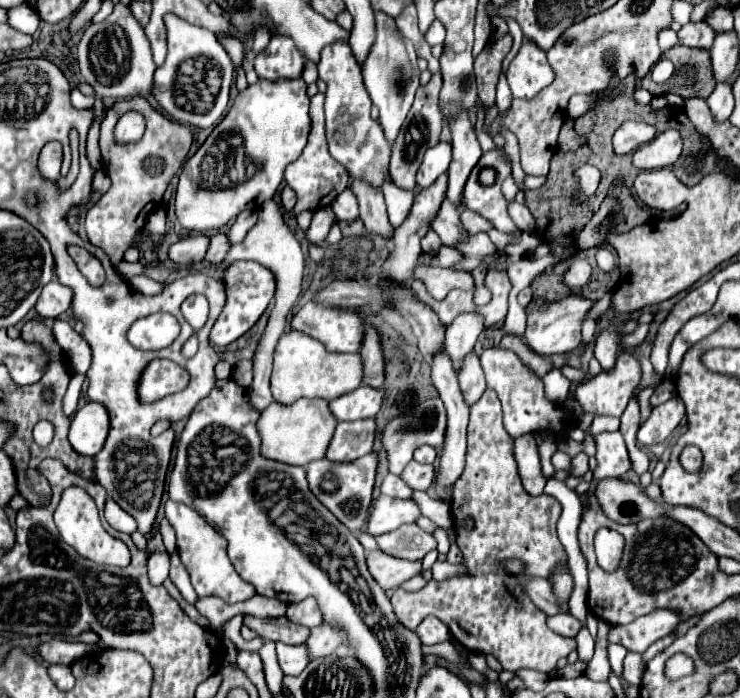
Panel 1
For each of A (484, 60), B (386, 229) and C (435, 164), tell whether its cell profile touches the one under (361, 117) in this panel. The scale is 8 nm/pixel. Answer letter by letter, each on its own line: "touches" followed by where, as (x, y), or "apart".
A: apart
B: touches (368, 181)
C: apart

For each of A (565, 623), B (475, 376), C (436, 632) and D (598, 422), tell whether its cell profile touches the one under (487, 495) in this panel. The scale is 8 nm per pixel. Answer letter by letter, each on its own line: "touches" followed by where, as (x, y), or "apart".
A: touches (556, 632)
B: touches (479, 399)
C: touches (439, 620)
D: apart

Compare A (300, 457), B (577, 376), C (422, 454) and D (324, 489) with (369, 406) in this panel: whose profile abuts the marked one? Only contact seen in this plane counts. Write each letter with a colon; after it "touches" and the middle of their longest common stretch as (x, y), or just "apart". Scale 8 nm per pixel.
A: touches (331, 413)
B: apart
C: apart
D: apart

